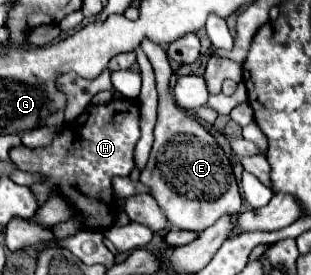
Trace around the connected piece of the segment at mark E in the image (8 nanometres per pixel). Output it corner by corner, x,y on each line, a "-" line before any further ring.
143,41
141,49
153,65
159,93
159,111
153,131
155,141
149,161
141,171
141,183
151,189
151,195
165,213
169,225
183,231
201,233
223,215
235,217
239,213
241,195
237,189
237,181
233,177
229,159
209,135
209,131
197,119
191,119
183,109
175,105
173,95
169,91
173,69
163,47
151,41

